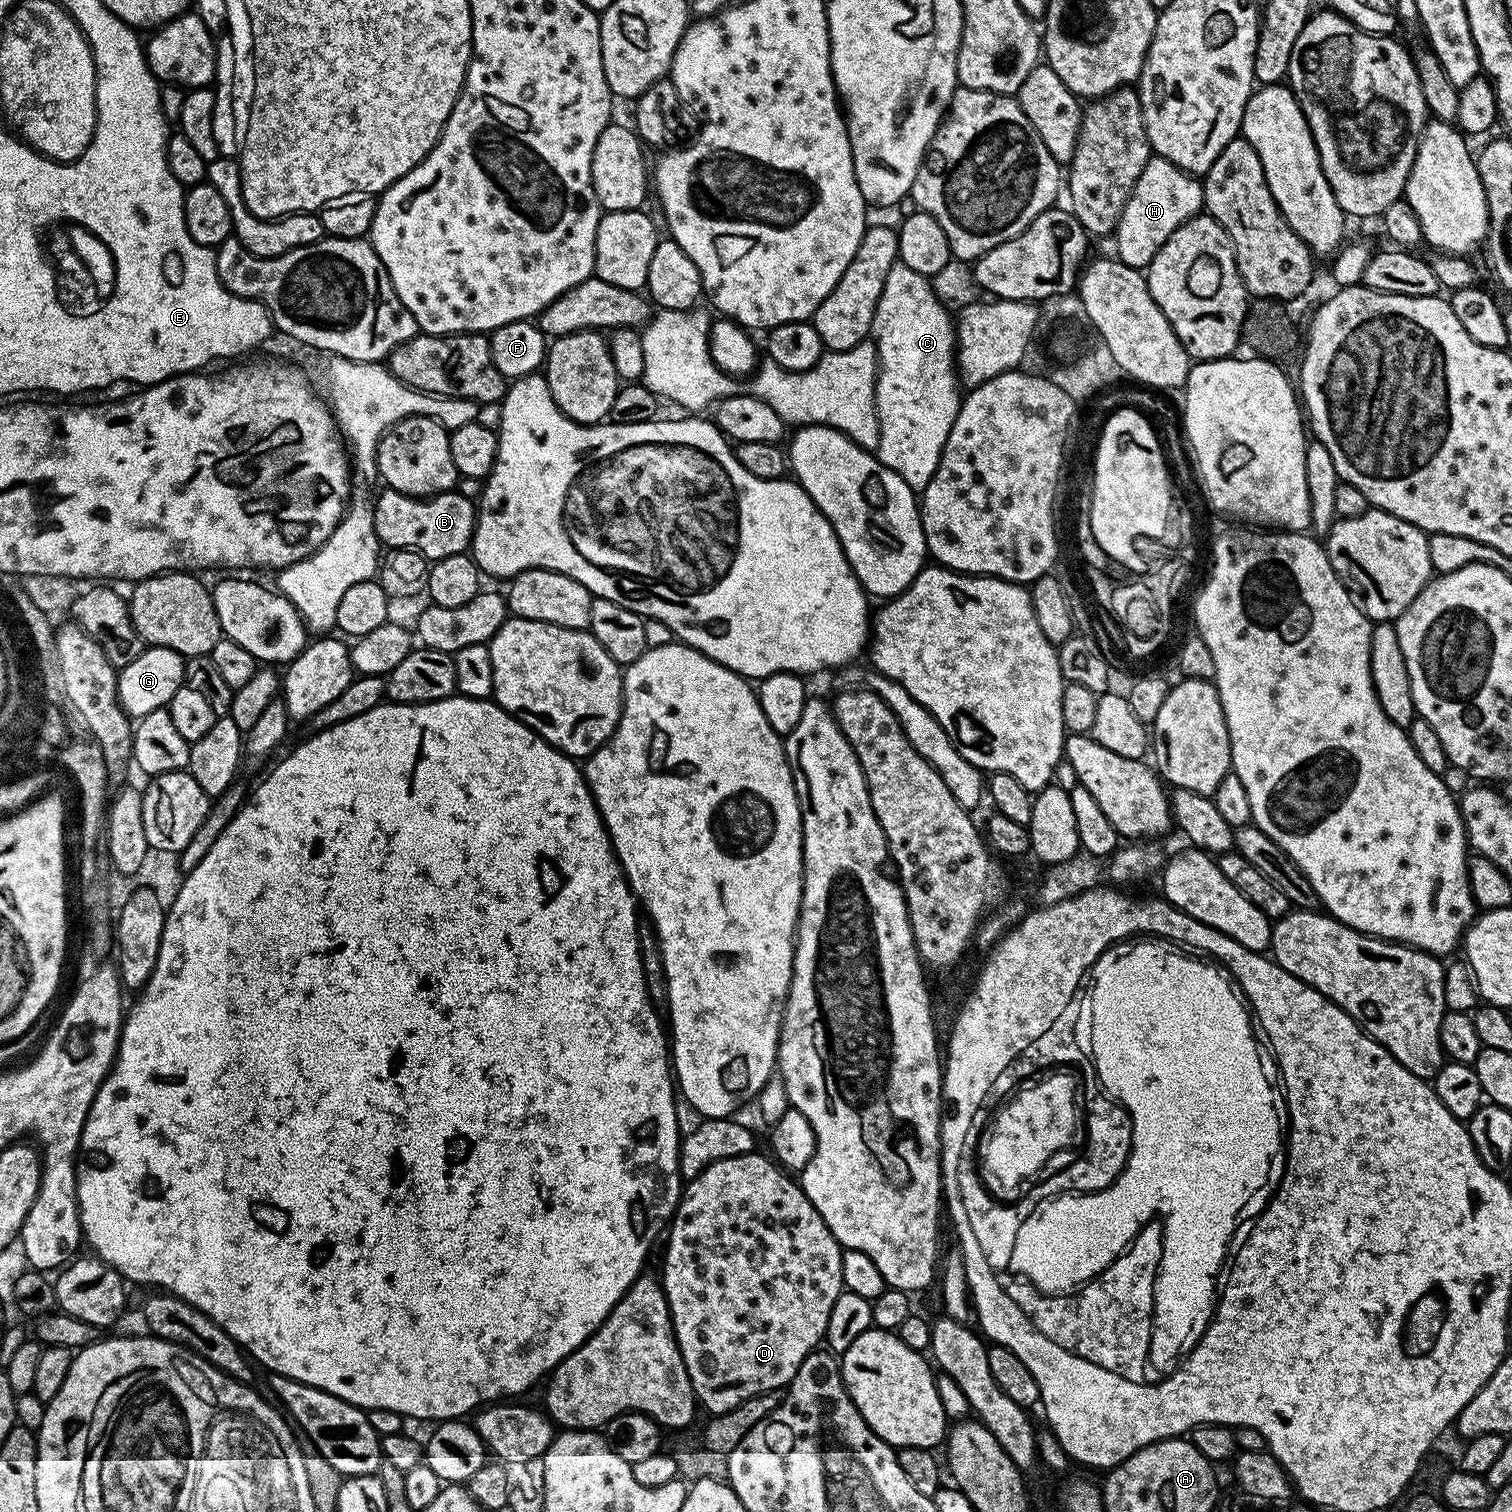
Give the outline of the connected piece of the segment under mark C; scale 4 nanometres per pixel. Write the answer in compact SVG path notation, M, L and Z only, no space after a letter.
M898 262L890 266L890 274L886 274L886 286L882 286L882 298L878 298L878 306L874 310L870 336L876 345L878 361L876 417L880 437L874 455L887 468L894 470L894 474L898 474L898 478L902 478L913 492L920 494L942 458L946 438L950 438L950 430L960 409L962 391L956 367L956 325L950 312L932 292L929 277Z

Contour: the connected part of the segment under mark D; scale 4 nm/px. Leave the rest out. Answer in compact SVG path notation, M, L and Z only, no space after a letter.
M759 1151L746 1153L744 1156L726 1157L724 1160L714 1161L704 1172L698 1174L692 1180L687 1181L686 1187L683 1189L680 1202L676 1206L676 1213L672 1215L670 1227L666 1232L666 1240L668 1236L668 1249L664 1252L664 1276L662 1275L662 1283L664 1285L664 1293L668 1299L668 1309L672 1315L672 1330L676 1334L676 1344L680 1348L682 1354L682 1362L686 1366L686 1374L692 1383L692 1389L696 1392L697 1401L701 1405L704 1404L709 1408L709 1413L725 1412L734 1406L738 1406L742 1402L746 1402L750 1398L754 1398L763 1392L775 1392L777 1390L787 1389L792 1383L794 1374L798 1374L798 1366L802 1366L804 1359L811 1352L817 1351L818 1345L824 1340L824 1331L826 1330L826 1322L830 1322L830 1310L834 1310L834 1302L838 1302L841 1292L844 1291L844 1283L842 1282L842 1251L839 1242L834 1238L834 1234L830 1234L830 1230L826 1226L826 1222L822 1222L822 1214L818 1214L818 1210L814 1210L814 1206L810 1202L810 1198L806 1198L806 1194L800 1189L799 1183L787 1171L781 1170L767 1155L759 1156Z

